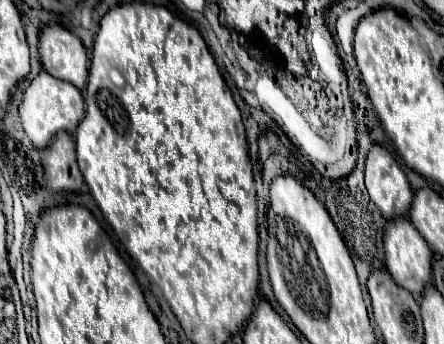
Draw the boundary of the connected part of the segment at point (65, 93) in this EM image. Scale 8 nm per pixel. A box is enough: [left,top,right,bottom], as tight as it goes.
[19,70,85,150]

